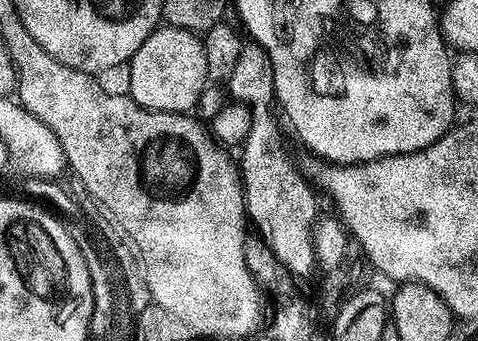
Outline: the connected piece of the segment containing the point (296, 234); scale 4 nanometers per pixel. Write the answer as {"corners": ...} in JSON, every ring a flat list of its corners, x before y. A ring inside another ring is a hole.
{"corners":[[248,40,241,47,241,55,233,67,233,75,227,78,225,88,232,98,253,106,251,130,241,146,241,176,243,179,243,200,247,203,247,215,252,226,259,227,271,250,282,259,284,265,296,276,316,268,315,252,311,243,311,231,317,219,315,213,316,190,275,149,275,117,258,101,271,101,275,96,275,72,273,59,265,47]]}

